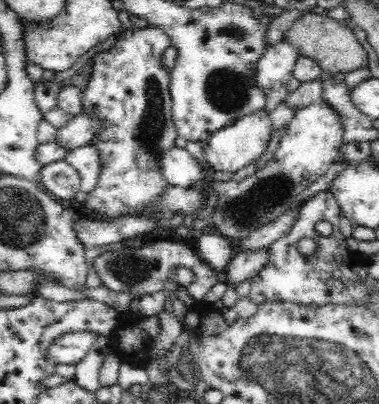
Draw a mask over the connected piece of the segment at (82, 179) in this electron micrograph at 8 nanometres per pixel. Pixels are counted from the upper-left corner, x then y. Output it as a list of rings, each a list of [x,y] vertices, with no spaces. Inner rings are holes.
[[[83,145],[67,151],[63,160],[79,173],[79,190],[86,193],[93,190],[101,166],[99,153],[93,149],[93,146]]]

